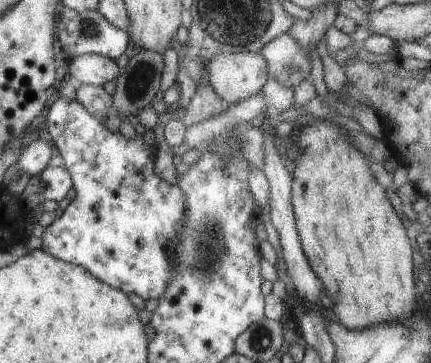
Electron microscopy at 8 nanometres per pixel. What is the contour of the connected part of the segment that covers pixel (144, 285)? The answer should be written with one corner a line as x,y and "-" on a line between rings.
60,97
44,114
48,133
62,157
62,167
70,173
77,193
67,209
58,212
56,219
45,227
41,236
42,251
85,267
96,279
126,295
135,293
149,301
160,299
170,279
174,279
174,271
178,271
170,251
178,247
178,239
182,239
182,229
186,227
184,191
178,185
160,179
154,172
156,147
148,147
142,136
128,141
120,132
112,133
102,120
90,115
78,99
68,101

